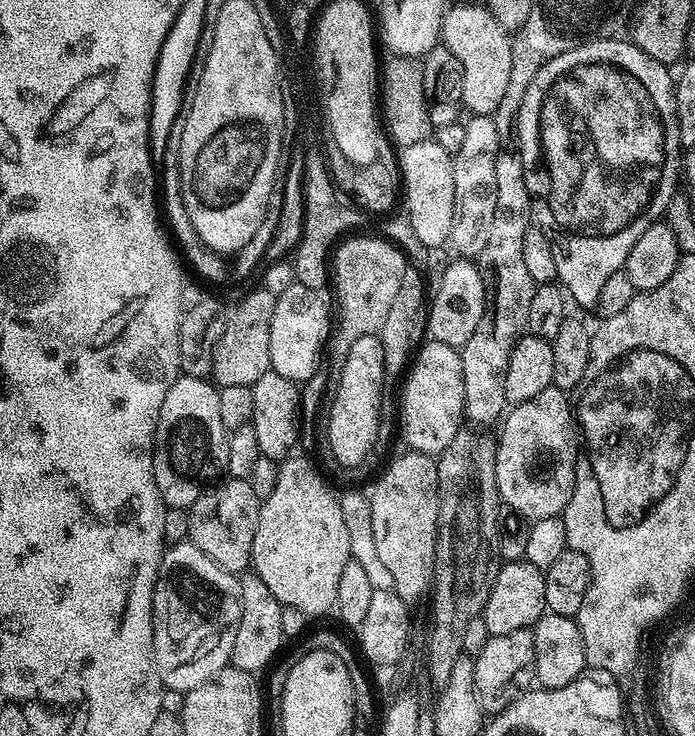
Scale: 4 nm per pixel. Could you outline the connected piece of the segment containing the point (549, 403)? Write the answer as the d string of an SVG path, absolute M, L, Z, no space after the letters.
M560 388L541 390L527 402L509 407L499 425L496 442L498 494L501 501L525 521L560 516L565 506L573 503L576 455L579 452L581 455L582 448L578 443L574 404L568 398L569 393Z

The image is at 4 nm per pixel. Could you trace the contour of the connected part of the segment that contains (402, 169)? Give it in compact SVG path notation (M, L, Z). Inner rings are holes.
M429 138L414 146L399 149L399 175L402 177L402 204L408 207L408 224L424 248L448 244L450 226L454 226L454 166L452 156Z

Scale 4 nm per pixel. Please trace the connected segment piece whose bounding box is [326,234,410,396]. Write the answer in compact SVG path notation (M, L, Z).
M360 234L353 235L352 240L341 243L339 247L335 249L334 259L330 264L330 280L334 285L336 284L336 304L334 300L334 308L340 311L340 317L335 317L334 327L330 332L330 339L326 344L326 358L332 362L330 363L328 368L328 382L327 382L327 392L328 395L332 396L334 394L338 394L338 382L342 379L342 366L346 366L346 354L350 354L350 346L354 346L354 342L358 342L358 338L366 338L367 336L377 335L382 330L382 322L386 322L386 313L390 311L390 305L394 303L394 298L398 291L398 285L402 282L402 274L406 274L406 270L410 266L409 261L404 261L404 256L399 252L398 249L395 248L394 245L391 244L388 240L379 240L376 236L360 236Z

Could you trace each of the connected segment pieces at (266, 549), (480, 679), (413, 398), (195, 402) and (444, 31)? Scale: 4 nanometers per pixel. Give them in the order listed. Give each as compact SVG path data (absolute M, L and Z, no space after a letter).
M292 454L280 464L278 482L274 490L264 499L258 514L258 530L254 530L254 550L252 551L251 571L266 582L270 594L278 598L284 606L295 606L310 618L331 613L336 606L338 594L338 577L346 562L352 559L350 554L350 537L342 518L342 506L337 493L328 489L326 481L320 477L320 472L311 464L304 454Z
M532 628L513 630L510 634L491 636L475 656L474 686L478 694L480 708L485 714L495 714L506 710L518 697L533 687L536 678L534 662L534 638Z
M429 339L416 352L407 369L404 397L398 400L398 432L404 435L409 449L436 458L454 442L462 425L464 415L464 383L459 351L442 342Z
M182 374L174 386L166 390L166 398L162 398L152 446L152 465L154 482L168 508L191 508L205 488L225 475L230 433L222 426L219 393L220 388L211 379Z
M456 4L444 14L444 25L440 27L442 42L462 62L463 105L471 108L474 116L491 116L498 110L498 102L506 91L510 79L512 41L509 33L498 26L487 7L476 4Z

